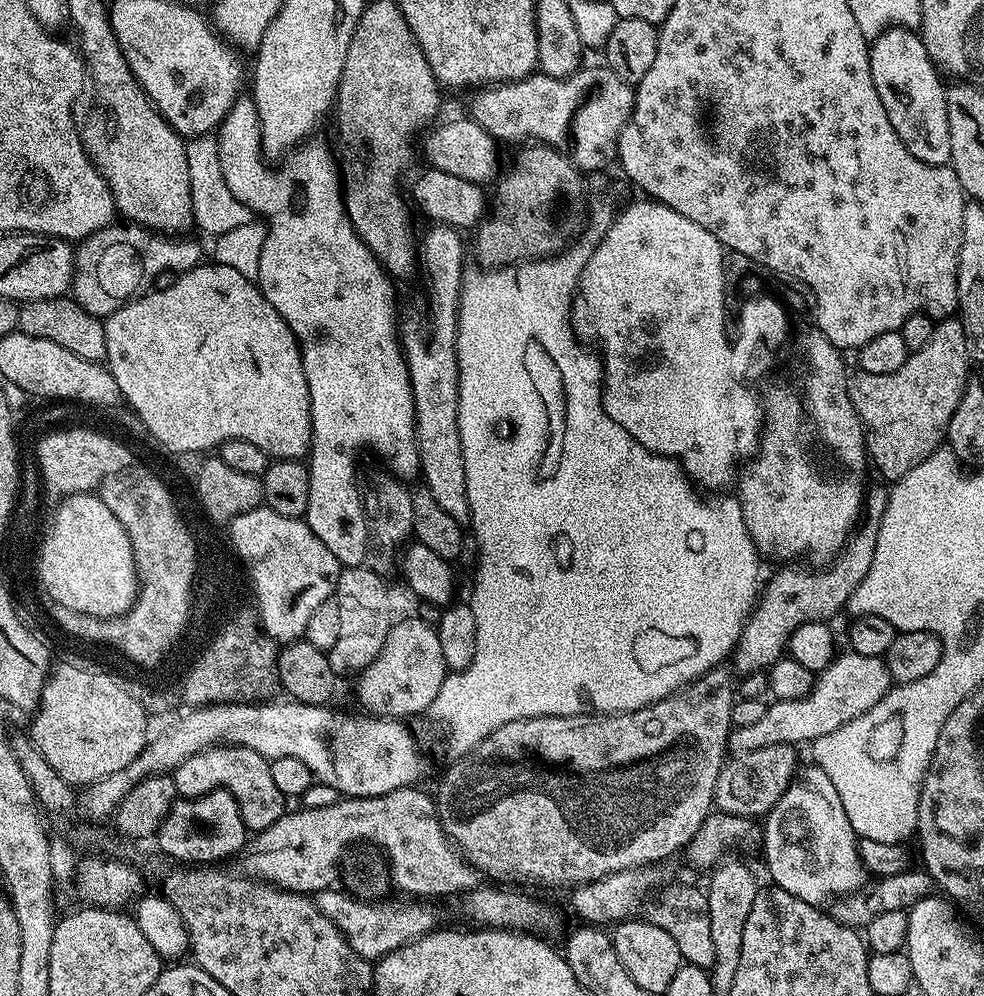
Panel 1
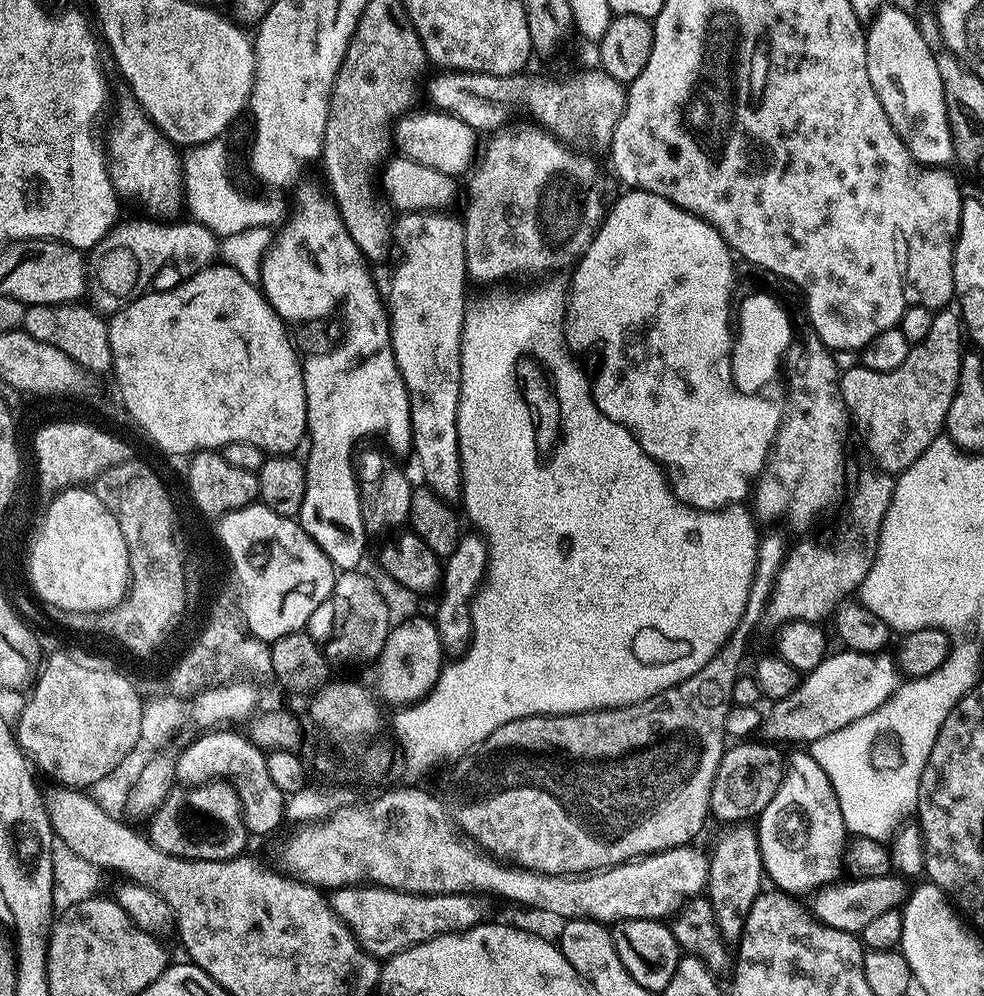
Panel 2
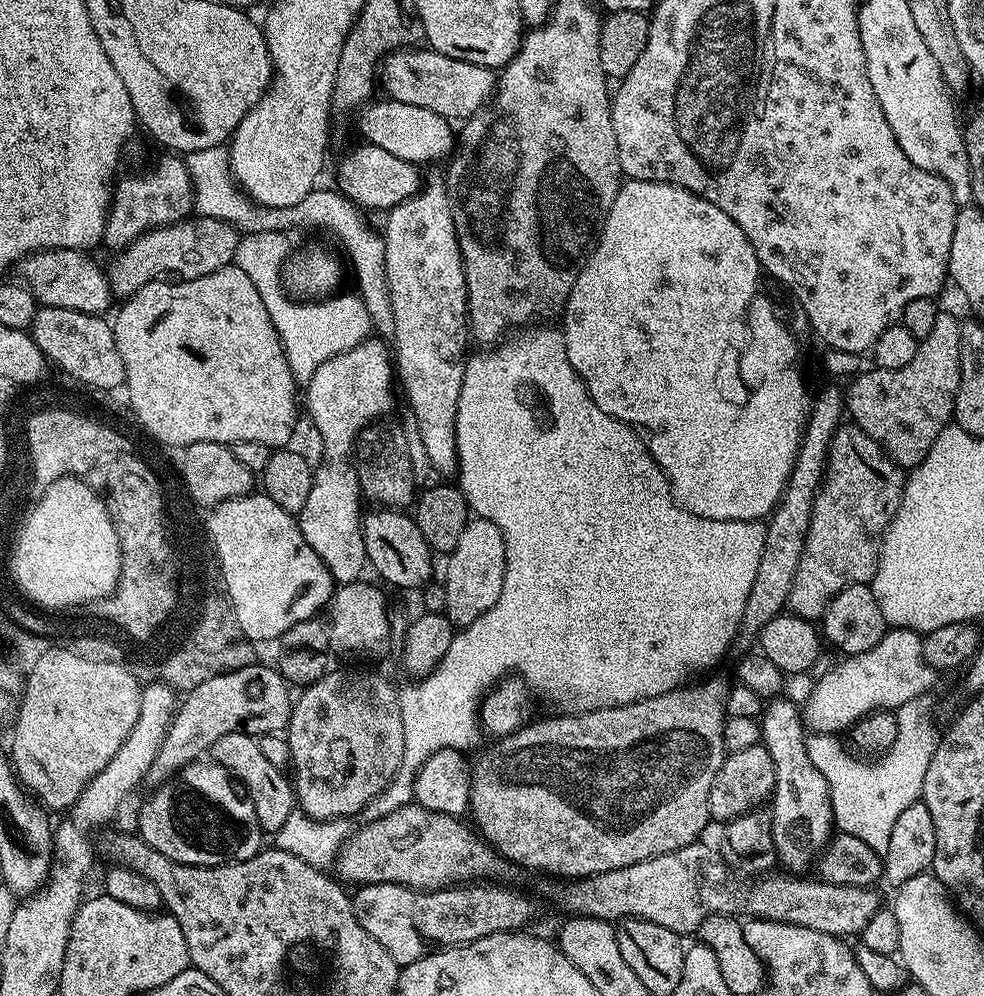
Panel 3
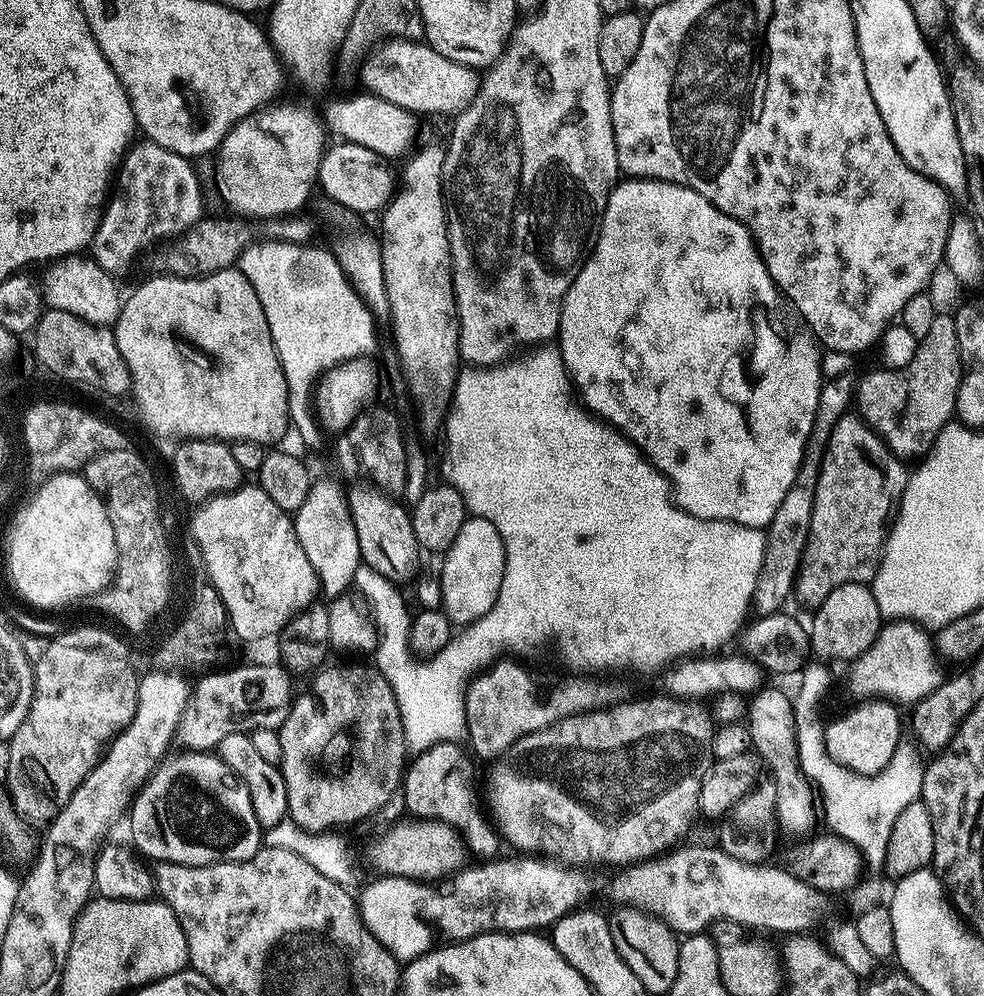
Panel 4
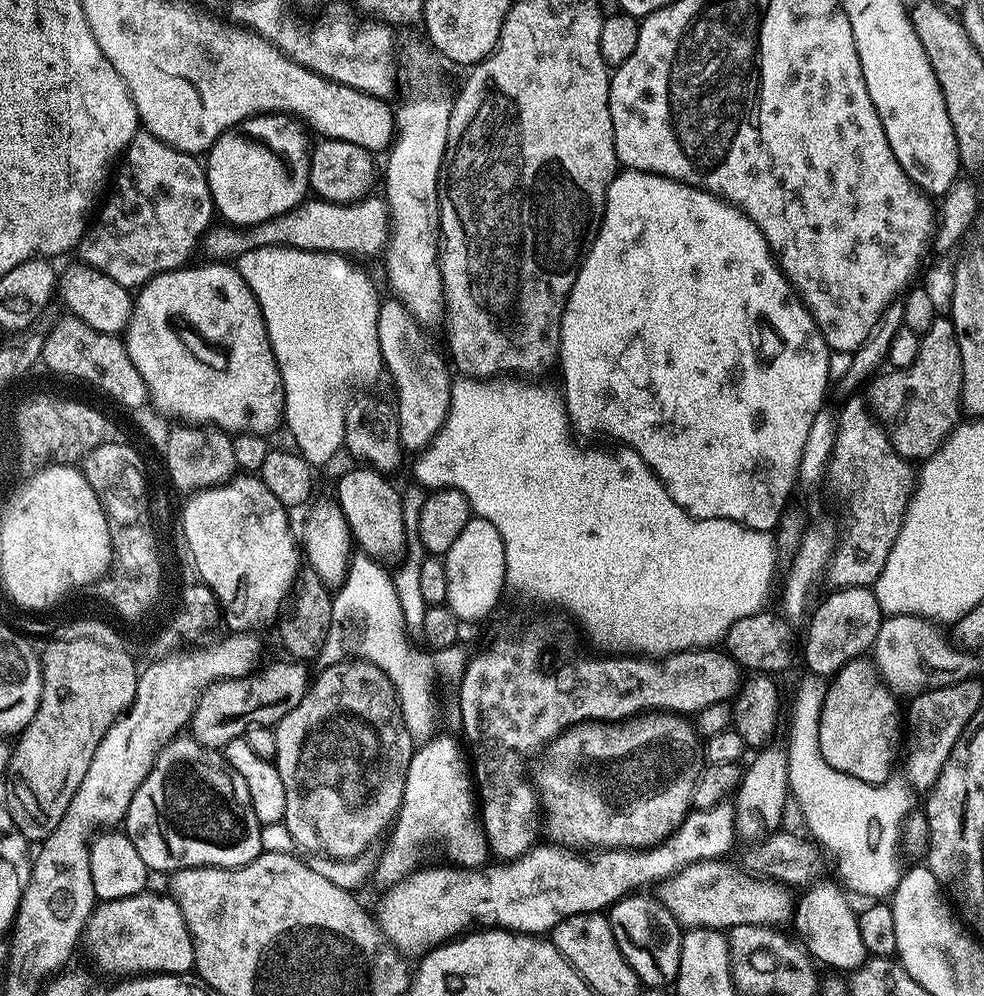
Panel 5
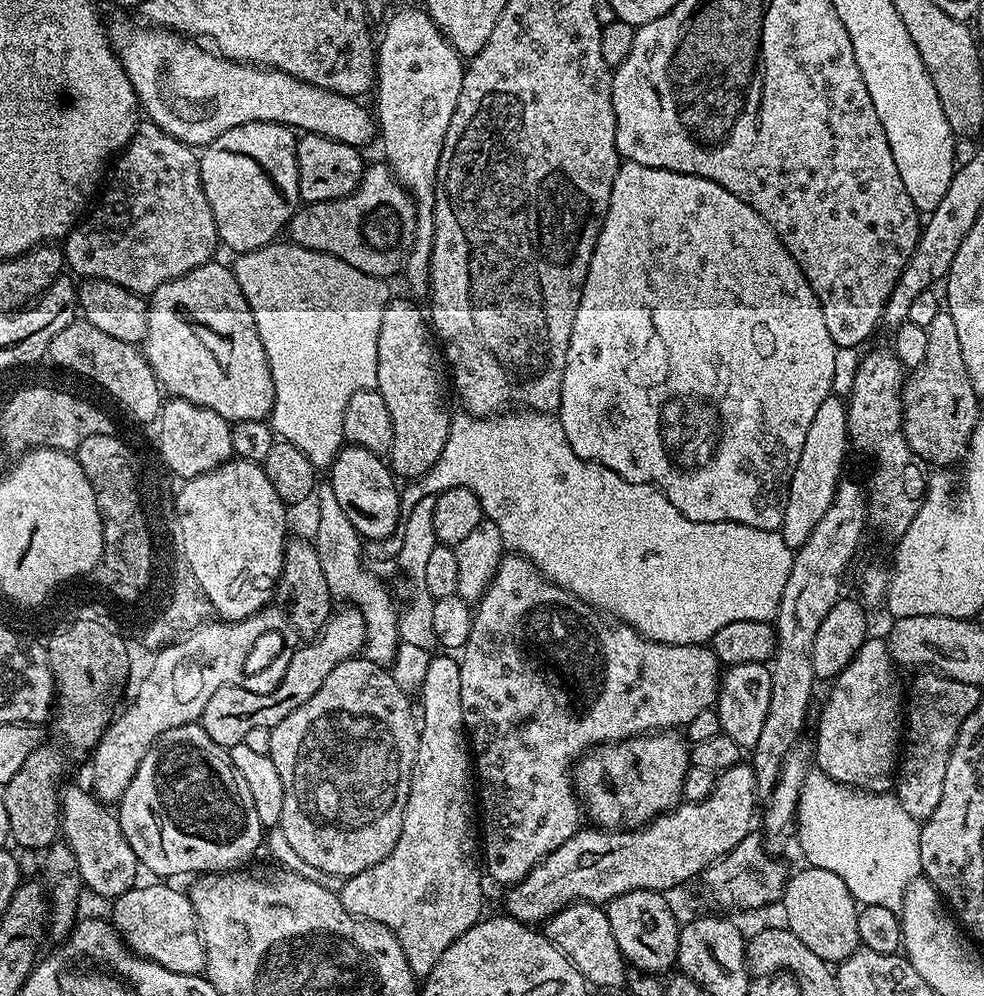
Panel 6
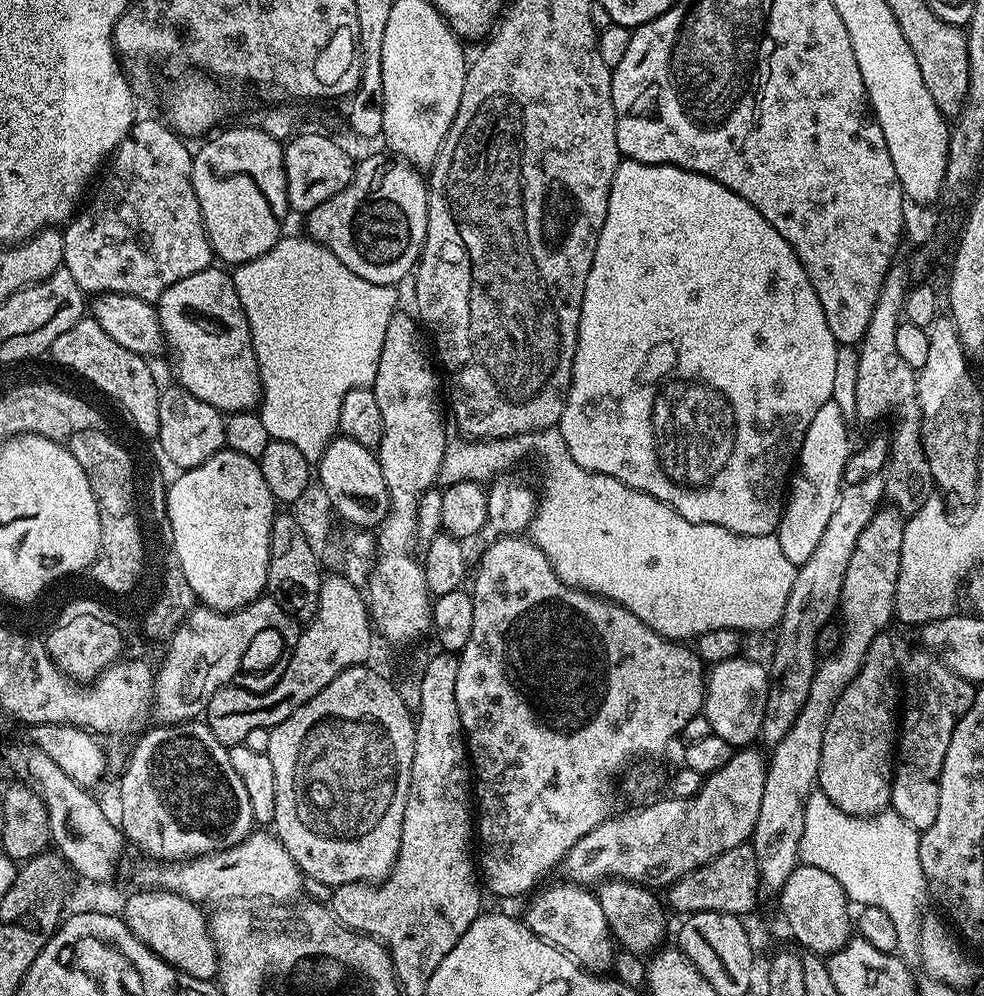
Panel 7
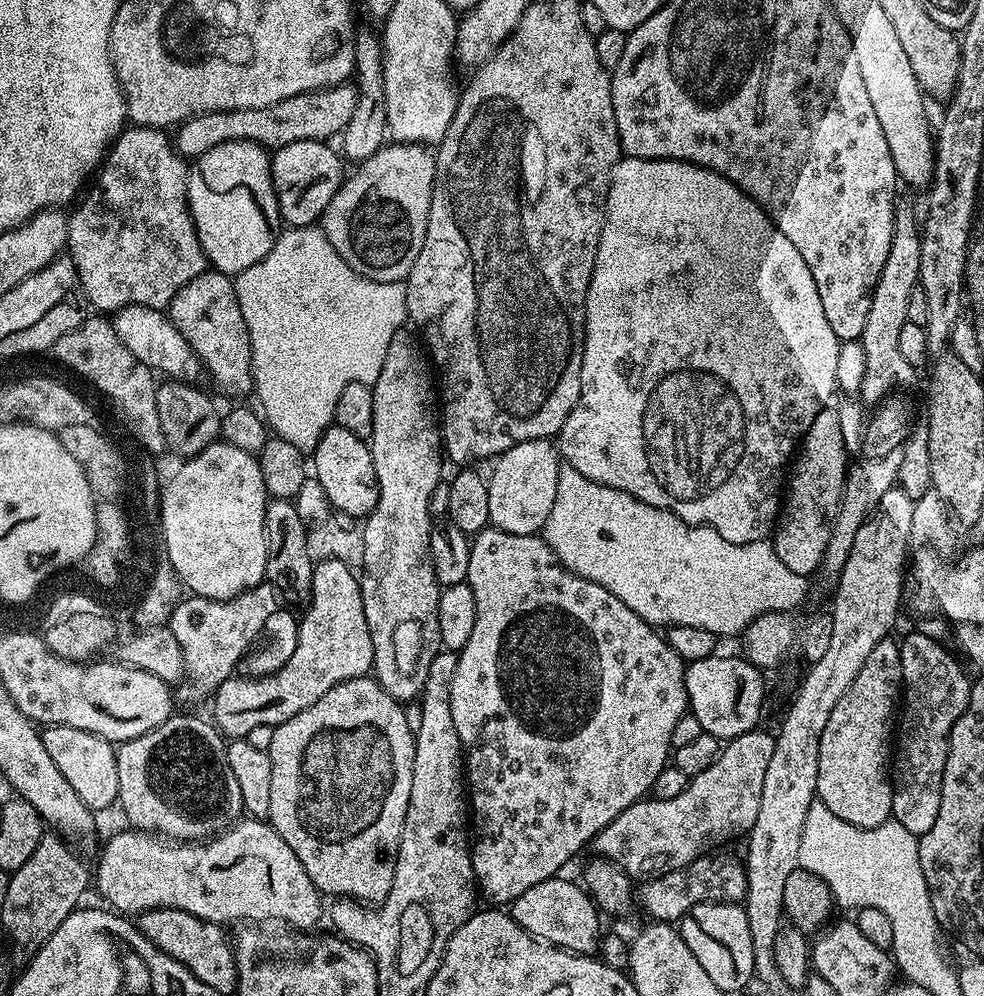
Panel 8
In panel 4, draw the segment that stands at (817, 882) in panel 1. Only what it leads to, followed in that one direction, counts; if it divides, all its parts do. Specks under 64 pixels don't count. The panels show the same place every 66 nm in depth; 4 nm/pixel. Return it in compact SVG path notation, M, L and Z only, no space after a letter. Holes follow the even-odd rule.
M764 686L747 701L747 706L746 727L751 747L761 761L766 760L774 764L774 770L778 776L776 785L779 794L779 804L776 807L776 818L779 827L783 831L785 828L786 831L793 832L796 838L803 837L805 834L813 831L811 828L815 826L816 820L818 824L818 818L817 815L816 818L814 816L809 781L805 779L799 770L799 752L796 749L795 712L792 709L792 702L781 691L771 686Z

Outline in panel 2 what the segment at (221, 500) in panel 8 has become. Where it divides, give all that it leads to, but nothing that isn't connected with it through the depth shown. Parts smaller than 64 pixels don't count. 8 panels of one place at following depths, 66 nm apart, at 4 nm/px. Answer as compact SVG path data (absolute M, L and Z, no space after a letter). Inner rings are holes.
M259 502L227 512L218 520L218 526L220 526L218 544L226 557L227 567L229 569L232 567L232 576L236 579L237 590L240 591L238 607L248 631L259 640L271 642L291 632L306 629L310 614L322 602L330 599L338 575L338 569L313 542L310 534L306 534L304 527L293 517L274 514L274 510Z

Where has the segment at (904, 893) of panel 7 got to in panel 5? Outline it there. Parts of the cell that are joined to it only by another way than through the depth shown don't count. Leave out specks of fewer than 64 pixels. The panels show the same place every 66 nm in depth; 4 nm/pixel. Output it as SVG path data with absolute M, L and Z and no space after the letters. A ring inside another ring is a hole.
M808 750L808 754L800 754L800 768L788 768L788 786L794 797L794 804L800 807L800 812L804 815L805 826L812 831L811 839L821 849L829 848L834 855L840 856L839 879L849 893L872 896L868 898L891 897L902 875L899 856L900 823L908 812L909 789L899 779L896 781L896 778L889 778L882 784L871 784L850 774L842 774L829 765L816 768L816 762L816 750Z

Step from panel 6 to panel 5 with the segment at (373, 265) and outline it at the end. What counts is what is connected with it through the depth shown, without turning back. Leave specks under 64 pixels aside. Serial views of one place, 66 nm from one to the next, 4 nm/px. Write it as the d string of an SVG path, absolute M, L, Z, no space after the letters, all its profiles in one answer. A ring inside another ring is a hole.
M369 194L350 204L332 204L329 200L308 198L286 214L275 216L272 220L257 224L246 231L220 222L208 229L202 248L216 262L235 262L243 252L275 244L282 248L297 248L307 252L337 252L340 256L349 258L379 257L388 247L390 211L387 199L377 196Z

